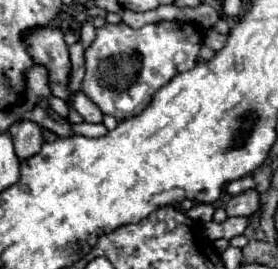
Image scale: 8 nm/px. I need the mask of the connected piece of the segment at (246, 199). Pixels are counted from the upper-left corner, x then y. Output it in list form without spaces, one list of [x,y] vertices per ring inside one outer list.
[[[249,190],[249,192],[241,192],[237,196],[231,196],[231,200],[227,202],[225,210],[229,216],[243,216],[249,218],[251,214],[255,214],[261,206],[259,200],[259,192],[257,190]]]

